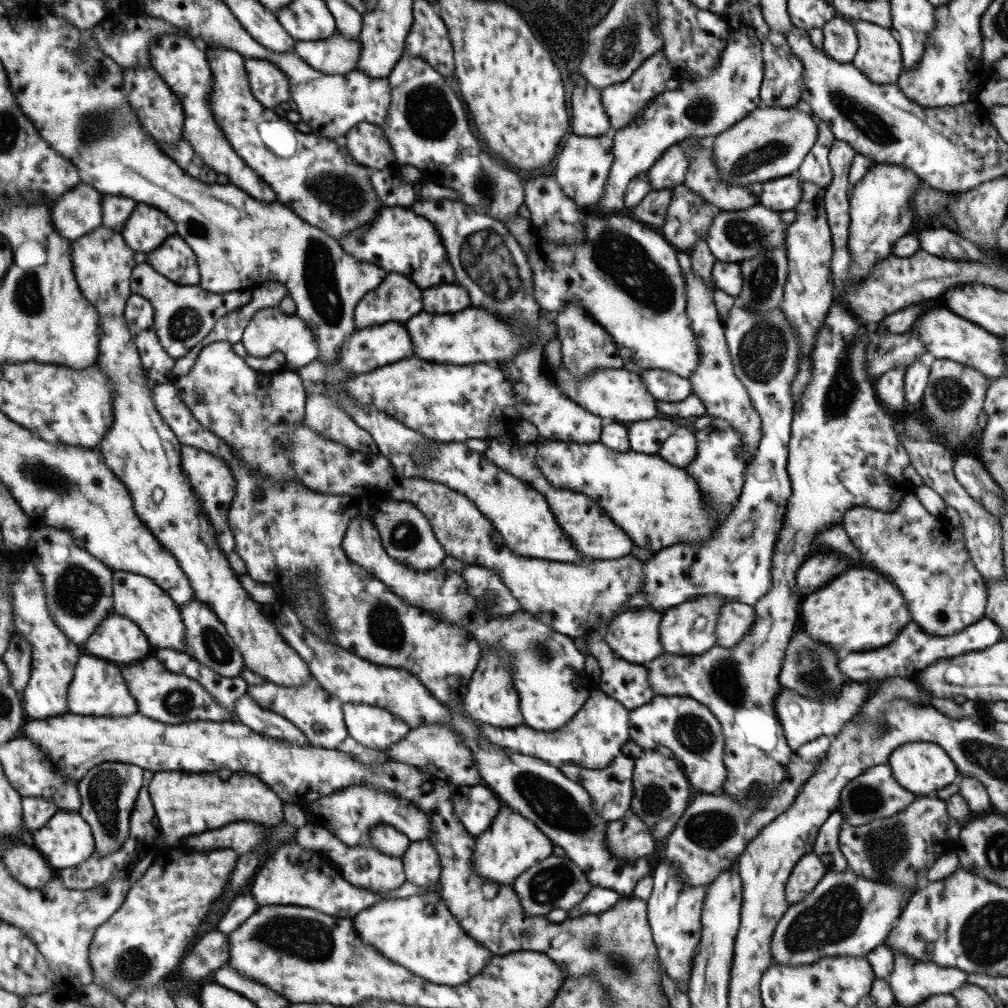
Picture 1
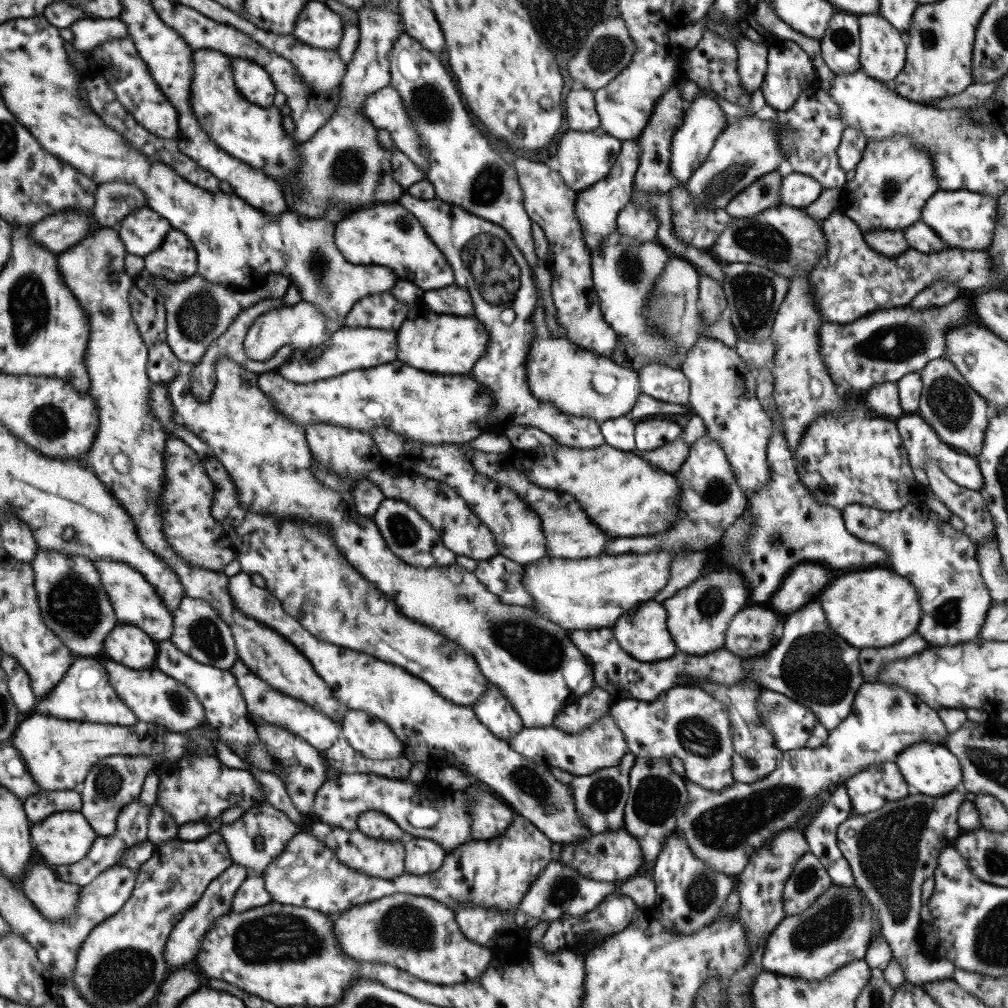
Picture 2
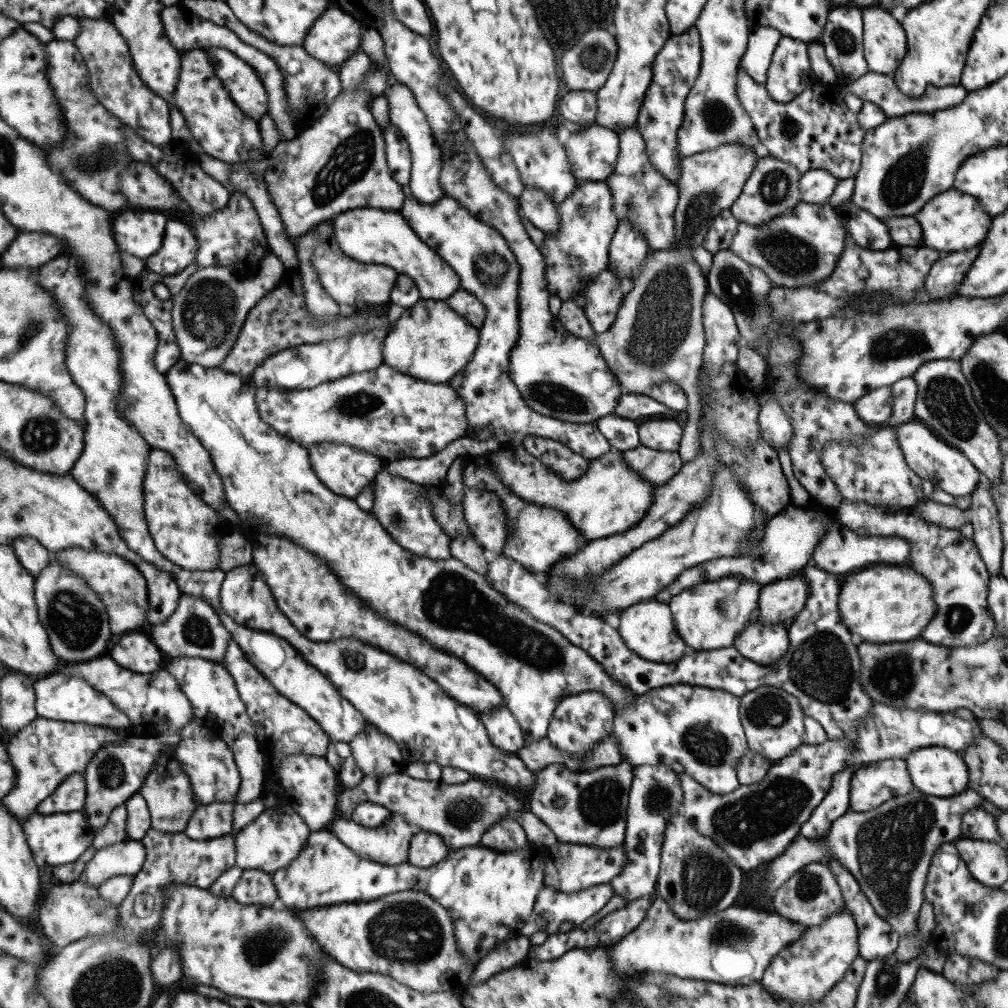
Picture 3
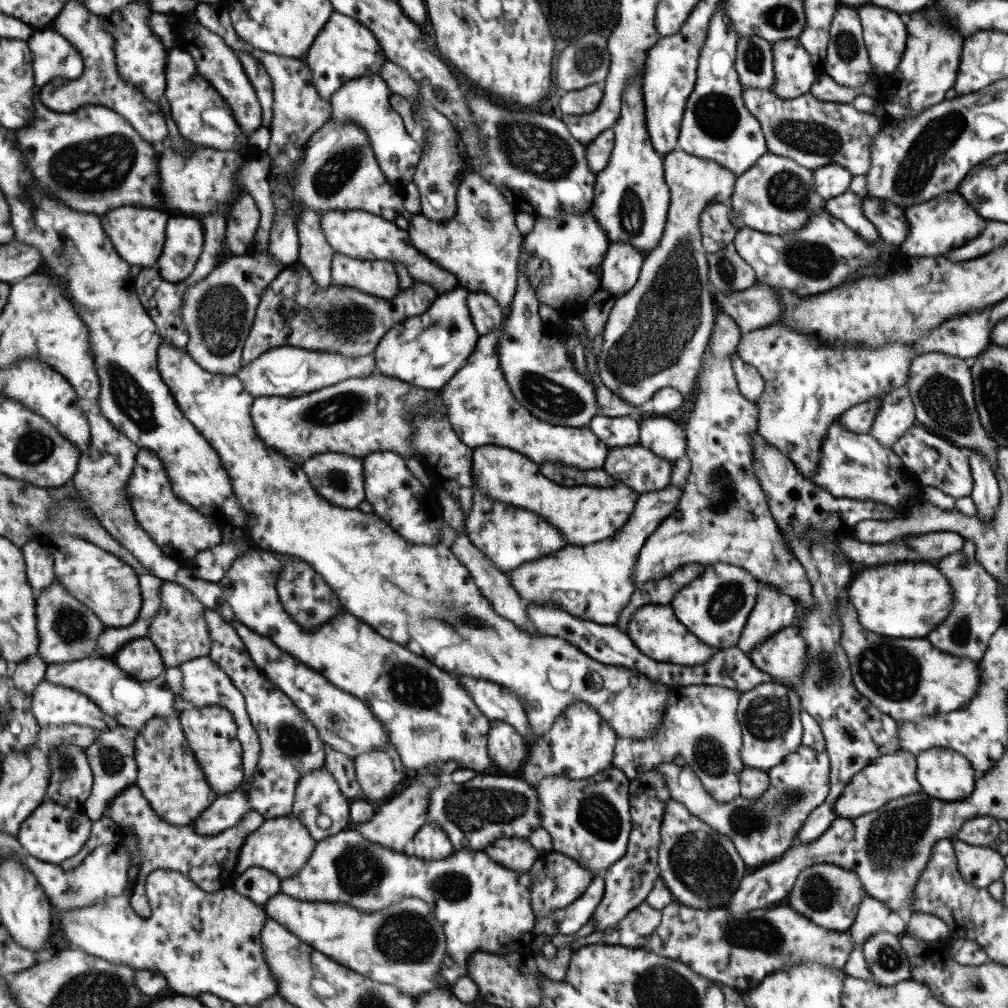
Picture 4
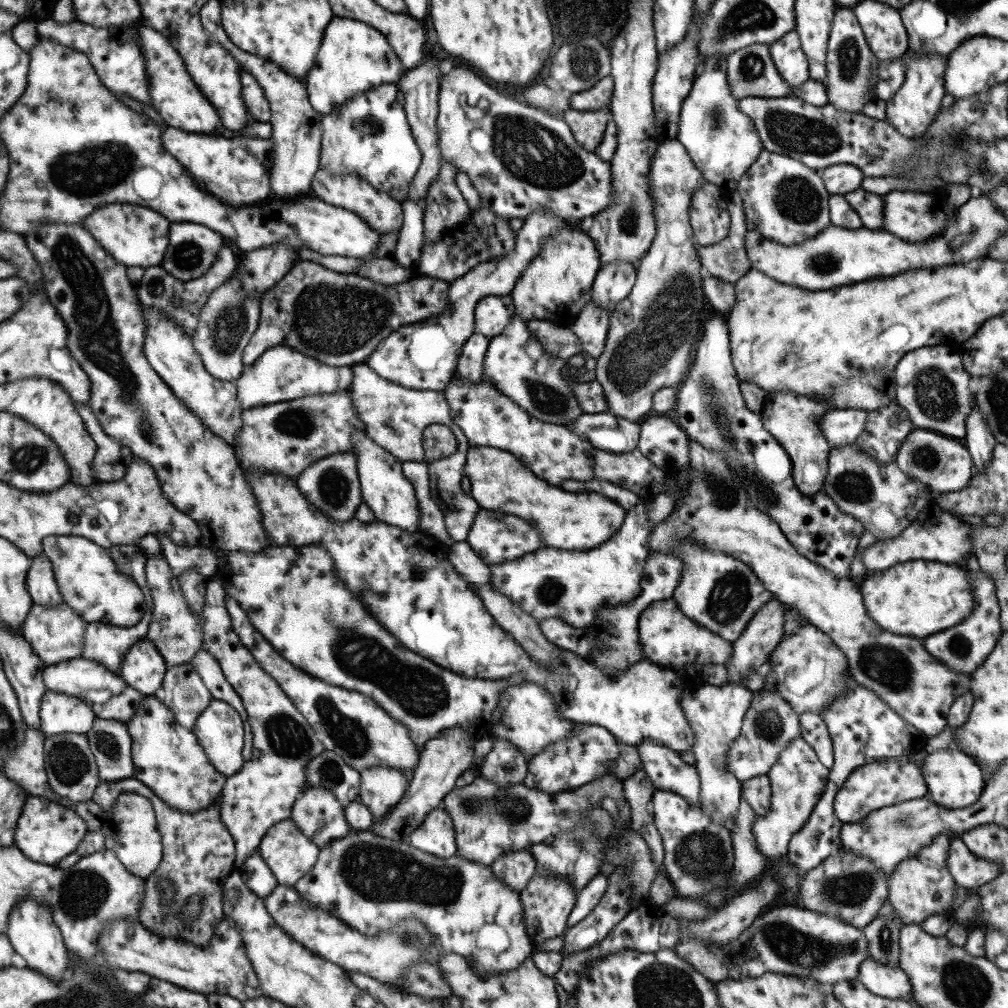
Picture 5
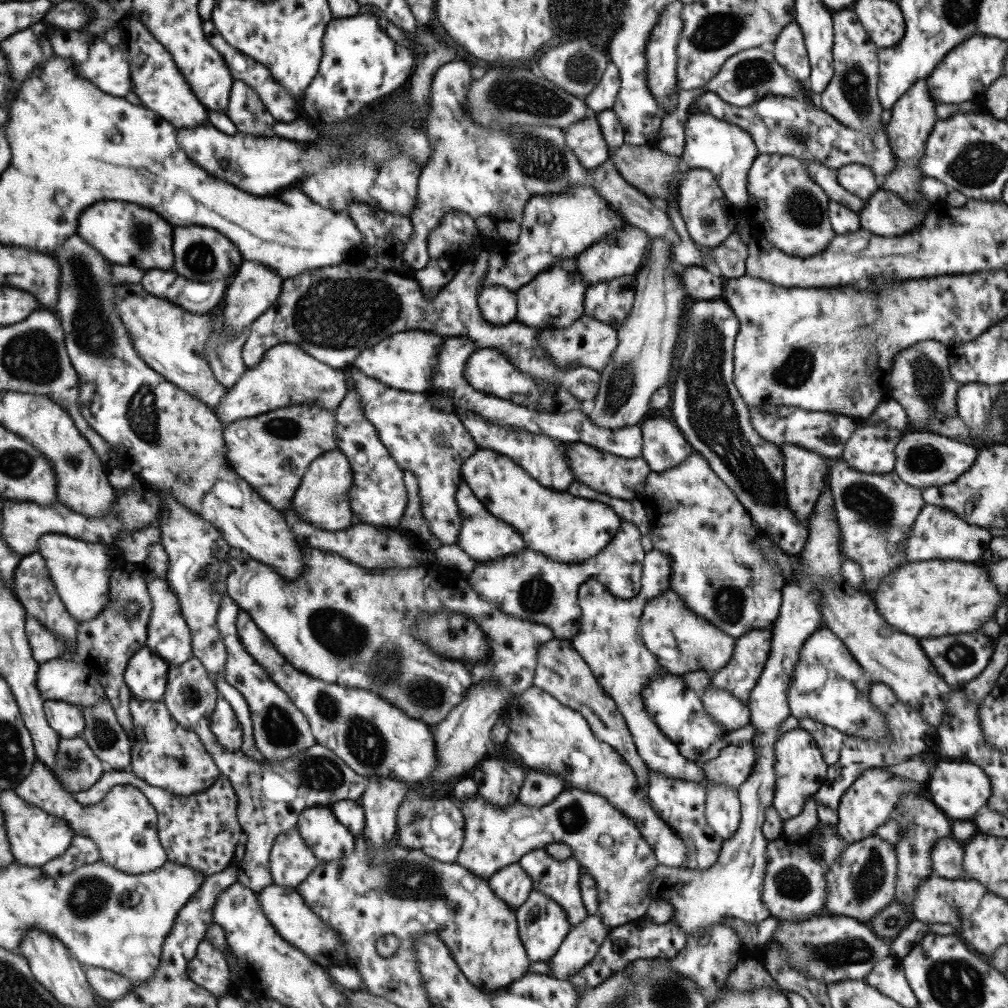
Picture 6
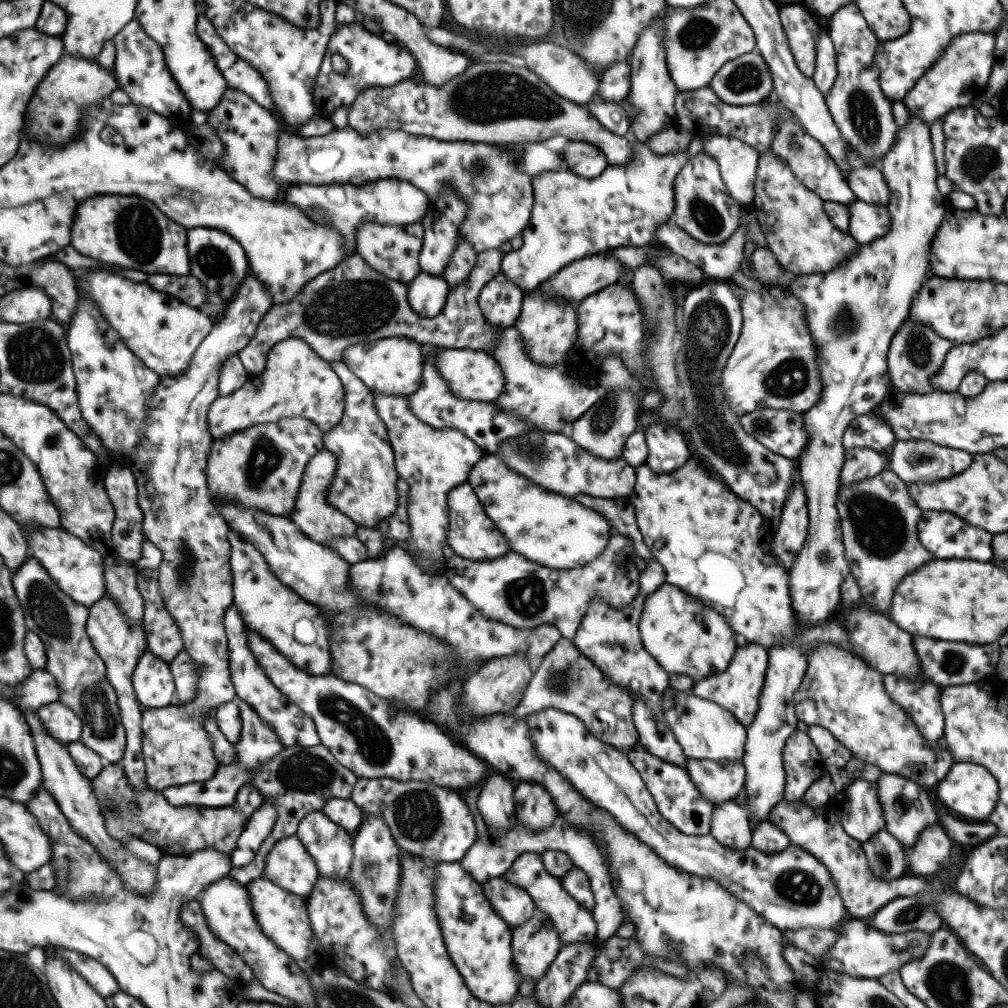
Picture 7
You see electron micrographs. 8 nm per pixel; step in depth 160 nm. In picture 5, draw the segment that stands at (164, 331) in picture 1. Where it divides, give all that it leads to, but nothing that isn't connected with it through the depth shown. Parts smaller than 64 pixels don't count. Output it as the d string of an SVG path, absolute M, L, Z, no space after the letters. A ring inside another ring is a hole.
M237 259L237 266L223 285L212 290L207 302L199 311L196 327L191 334L195 354L201 359L204 369L217 380L231 381L240 376L243 363L242 351L256 329L259 318L259 298L250 298L242 292L243 259Z

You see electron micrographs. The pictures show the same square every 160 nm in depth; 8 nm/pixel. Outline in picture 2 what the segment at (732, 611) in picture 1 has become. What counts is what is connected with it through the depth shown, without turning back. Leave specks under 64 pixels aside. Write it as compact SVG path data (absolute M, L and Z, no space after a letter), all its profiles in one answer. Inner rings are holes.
M749 604L733 615L722 646L742 658L762 654L772 647L778 624L778 614L773 610Z

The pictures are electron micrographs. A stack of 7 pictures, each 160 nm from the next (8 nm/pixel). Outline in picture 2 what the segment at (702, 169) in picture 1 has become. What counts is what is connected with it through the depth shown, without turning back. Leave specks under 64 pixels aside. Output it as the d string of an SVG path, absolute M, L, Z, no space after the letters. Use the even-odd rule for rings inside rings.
M779 171L763 174L749 188L729 198L724 209L730 218L755 217L759 212L779 205Z

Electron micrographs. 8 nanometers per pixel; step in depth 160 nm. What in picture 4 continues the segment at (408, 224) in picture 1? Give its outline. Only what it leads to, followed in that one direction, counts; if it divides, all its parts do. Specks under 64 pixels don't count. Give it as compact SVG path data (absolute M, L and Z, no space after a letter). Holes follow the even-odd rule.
M327 210L319 212L319 225L321 232L325 234L327 245L332 251L337 252L345 257L356 258L366 261L389 261L402 262L405 270L411 279L419 284L427 284L431 286L431 290L435 290L438 295L448 293L455 290L459 285L457 279L441 269L438 264L421 255L410 242L406 230L400 230L395 226L394 222L384 220L383 218L368 214L361 210Z

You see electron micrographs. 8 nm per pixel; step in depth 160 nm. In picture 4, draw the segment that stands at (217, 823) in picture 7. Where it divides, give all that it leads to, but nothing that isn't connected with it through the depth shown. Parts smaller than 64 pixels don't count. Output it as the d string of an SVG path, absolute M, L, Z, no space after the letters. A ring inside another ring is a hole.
M135 784L129 785L118 795L113 796L108 802L105 813L120 829L131 829L135 833L136 845L140 850L140 869L127 897L130 908L142 919L146 919L150 913L144 891L144 880L149 872L159 869L175 870L175 872L186 876L187 880L193 882L197 888L209 893L217 892L233 879L238 850L244 839L264 822L264 818L261 818L260 814L250 810L244 814L242 821L223 830L220 834L199 836L199 834L195 834L191 824L171 826L171 824L163 822L162 818L159 818L151 810L147 799L143 798L139 787Z

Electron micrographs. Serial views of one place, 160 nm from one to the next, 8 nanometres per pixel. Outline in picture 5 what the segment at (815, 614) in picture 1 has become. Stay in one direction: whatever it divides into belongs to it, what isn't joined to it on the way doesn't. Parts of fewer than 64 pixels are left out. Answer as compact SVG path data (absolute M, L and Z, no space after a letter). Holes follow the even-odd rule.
M905 561L891 566L881 574L865 576L860 593L867 616L887 632L923 638L945 628L951 628L973 610L974 596L968 572L962 565L933 561Z

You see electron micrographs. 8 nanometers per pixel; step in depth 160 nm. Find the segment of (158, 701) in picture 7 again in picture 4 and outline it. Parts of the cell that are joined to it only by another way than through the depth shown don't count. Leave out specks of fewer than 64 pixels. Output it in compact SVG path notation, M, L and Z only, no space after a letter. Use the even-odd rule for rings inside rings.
M147 636L128 641L112 659L117 668L139 681L151 680L165 669L159 651Z

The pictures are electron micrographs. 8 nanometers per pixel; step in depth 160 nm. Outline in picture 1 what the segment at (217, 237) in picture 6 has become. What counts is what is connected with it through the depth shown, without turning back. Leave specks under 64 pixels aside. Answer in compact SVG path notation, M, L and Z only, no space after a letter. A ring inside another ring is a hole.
M176 234L147 253L145 263L177 286L196 286L199 283L196 256Z

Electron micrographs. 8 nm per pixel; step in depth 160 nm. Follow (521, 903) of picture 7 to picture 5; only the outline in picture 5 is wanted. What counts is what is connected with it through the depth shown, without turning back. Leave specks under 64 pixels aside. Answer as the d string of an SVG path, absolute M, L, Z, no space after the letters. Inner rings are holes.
M528 848L502 854L489 867L498 880L515 892L520 892L531 880L536 871L535 865Z

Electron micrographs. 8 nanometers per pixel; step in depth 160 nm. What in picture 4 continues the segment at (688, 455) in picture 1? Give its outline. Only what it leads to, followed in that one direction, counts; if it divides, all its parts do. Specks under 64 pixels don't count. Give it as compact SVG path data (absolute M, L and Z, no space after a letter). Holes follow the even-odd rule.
M637 444L609 449L602 469L613 480L645 493L669 486L672 462Z

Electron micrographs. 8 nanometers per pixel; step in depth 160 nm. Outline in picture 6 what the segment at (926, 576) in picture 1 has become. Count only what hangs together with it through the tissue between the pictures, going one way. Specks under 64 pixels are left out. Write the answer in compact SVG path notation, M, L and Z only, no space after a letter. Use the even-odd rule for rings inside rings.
M992 616L973 634L951 634L951 636L941 636L941 638L931 638L931 640L925 638L925 640L919 640L919 644L923 652L927 654L927 658L931 658L931 664L936 673L947 685L951 688L960 688L964 683L973 680L987 666L1002 632L1003 628L995 623Z

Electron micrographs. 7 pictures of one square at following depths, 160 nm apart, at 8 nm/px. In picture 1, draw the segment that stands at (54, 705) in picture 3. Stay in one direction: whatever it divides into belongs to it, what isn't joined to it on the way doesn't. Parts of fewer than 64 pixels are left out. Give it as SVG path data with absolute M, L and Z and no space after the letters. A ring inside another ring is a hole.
M81 656L74 666L72 680L67 690L67 713L80 716L129 717L137 713L137 706L123 682L119 668L97 660L93 656Z

